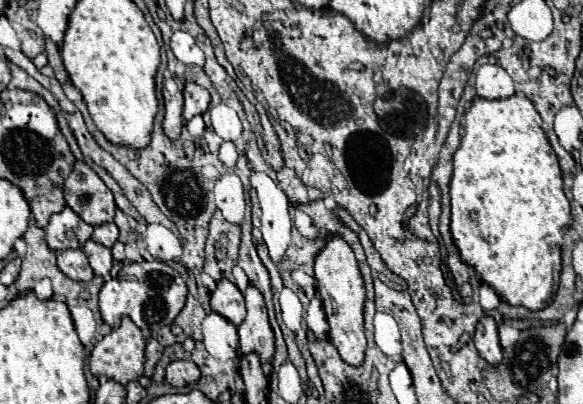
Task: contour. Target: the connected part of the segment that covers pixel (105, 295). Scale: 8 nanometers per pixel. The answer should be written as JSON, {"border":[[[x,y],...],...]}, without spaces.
{"border":[[[160,260],[122,266],[112,282],[106,282],[100,290],[100,314],[106,324],[116,328],[122,316],[130,316],[142,330],[158,330],[174,322],[186,302],[186,284],[180,274]]]}

